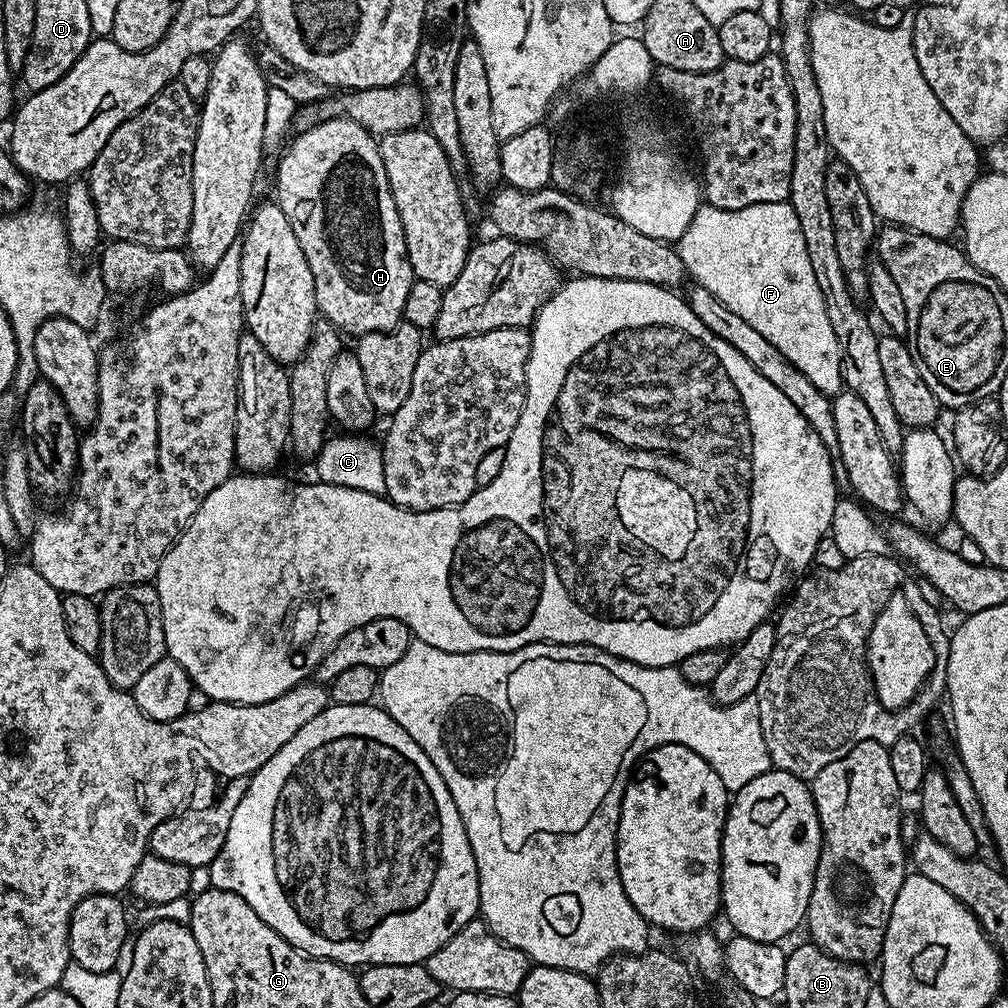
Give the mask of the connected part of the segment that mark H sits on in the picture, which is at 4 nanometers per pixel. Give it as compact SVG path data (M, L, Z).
M335 116L333 120L324 120L312 128L303 129L301 136L289 146L276 168L276 196L275 203L280 205L282 214L290 222L294 230L294 238L298 238L298 246L302 246L302 254L306 254L306 266L310 266L310 274L314 274L314 290L316 291L316 307L319 315L329 320L341 333L359 338L371 332L388 332L404 320L404 307L406 306L406 294L410 294L410 286L413 282L412 267L406 250L406 238L402 230L402 222L398 214L398 206L394 206L394 194L390 190L390 182L386 178L386 166L382 166L382 154L377 137L368 132L353 120L346 116Z

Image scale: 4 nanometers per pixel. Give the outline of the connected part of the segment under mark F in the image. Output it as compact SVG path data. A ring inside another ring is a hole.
M762 202L754 206L746 206L742 210L722 210L711 206L701 206L694 214L690 226L680 236L678 251L684 263L685 273L691 279L693 276L699 287L710 290L710 294L714 294L714 298L718 298L718 302L730 306L730 310L734 310L734 314L739 314L744 321L750 322L750 326L754 326L754 330L758 330L758 334L762 334L762 338L767 338L774 346L778 346L778 350L782 350L782 354L786 354L786 358L790 358L790 362L794 362L794 366L798 366L798 370L802 370L802 374L806 374L806 378L810 378L810 382L814 382L814 386L818 386L818 390L822 390L830 398L841 391L840 343L838 338L834 338L834 329L830 326L830 318L826 318L826 306L822 302L822 290L818 290L818 282L810 270L810 257L806 254L806 241L802 238L802 229L798 226L798 218L794 214L791 204L787 202Z

